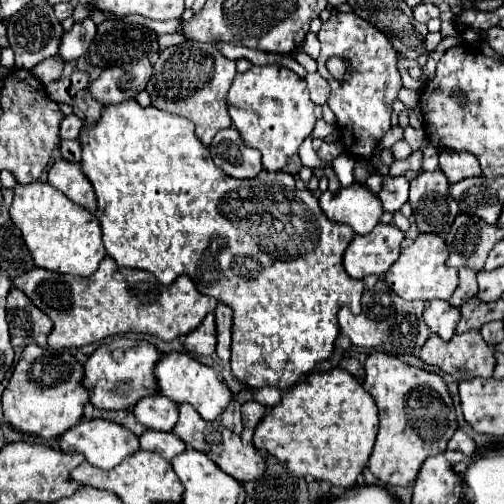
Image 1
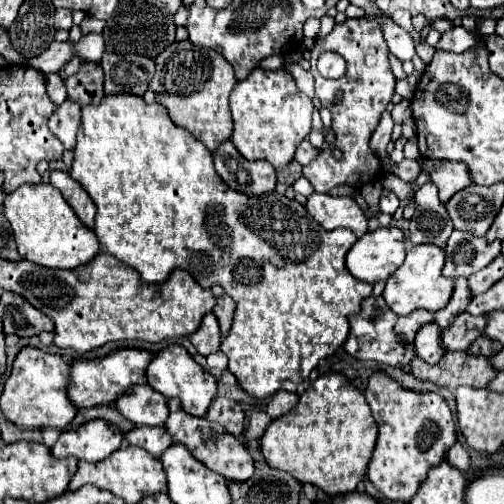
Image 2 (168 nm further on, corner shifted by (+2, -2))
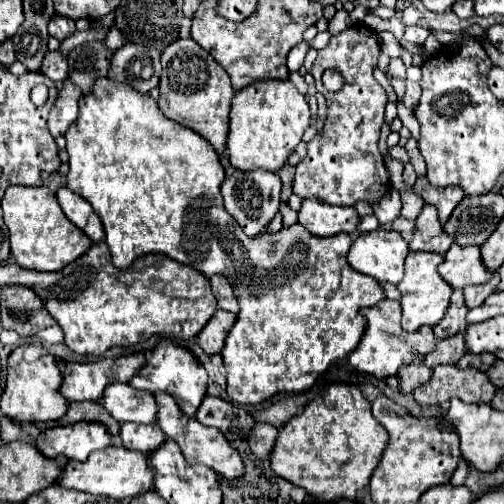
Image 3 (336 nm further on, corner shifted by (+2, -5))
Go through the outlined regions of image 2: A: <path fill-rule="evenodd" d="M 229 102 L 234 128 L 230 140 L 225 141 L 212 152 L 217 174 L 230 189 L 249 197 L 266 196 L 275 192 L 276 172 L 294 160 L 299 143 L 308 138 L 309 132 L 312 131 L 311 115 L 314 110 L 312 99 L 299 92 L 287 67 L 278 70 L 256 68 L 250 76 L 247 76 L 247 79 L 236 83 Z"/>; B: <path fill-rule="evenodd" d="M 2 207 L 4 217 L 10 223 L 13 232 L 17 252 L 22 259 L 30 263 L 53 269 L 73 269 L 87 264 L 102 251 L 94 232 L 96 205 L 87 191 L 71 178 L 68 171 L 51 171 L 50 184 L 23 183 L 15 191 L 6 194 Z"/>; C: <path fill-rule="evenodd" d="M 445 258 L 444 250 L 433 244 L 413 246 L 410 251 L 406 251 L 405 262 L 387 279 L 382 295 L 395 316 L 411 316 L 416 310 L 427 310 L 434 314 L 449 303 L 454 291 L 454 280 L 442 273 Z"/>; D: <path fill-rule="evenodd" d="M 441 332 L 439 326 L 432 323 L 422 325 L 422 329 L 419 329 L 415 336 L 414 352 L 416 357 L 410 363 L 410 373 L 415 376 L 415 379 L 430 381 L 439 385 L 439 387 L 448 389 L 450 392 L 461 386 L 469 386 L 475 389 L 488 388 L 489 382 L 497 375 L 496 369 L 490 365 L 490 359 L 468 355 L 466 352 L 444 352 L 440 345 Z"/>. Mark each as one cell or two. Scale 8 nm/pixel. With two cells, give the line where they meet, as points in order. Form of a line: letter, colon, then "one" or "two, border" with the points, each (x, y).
A: two, border (230, 139), (230, 142), (247, 159), (264, 159), (276, 171)
B: two, border (50, 184), (61, 193), (74, 214), (93, 230)
C: one
D: two, border (444, 352), (437, 364), (430, 364), (421, 357), (416, 357)

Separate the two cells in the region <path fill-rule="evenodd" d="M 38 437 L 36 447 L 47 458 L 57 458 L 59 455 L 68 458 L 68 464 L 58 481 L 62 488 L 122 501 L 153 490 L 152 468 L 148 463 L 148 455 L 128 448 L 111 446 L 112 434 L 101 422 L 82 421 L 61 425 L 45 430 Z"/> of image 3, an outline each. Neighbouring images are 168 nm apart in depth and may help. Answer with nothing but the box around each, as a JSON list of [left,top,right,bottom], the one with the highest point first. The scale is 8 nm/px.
[[36,421,112,462],[58,446,152,501]]

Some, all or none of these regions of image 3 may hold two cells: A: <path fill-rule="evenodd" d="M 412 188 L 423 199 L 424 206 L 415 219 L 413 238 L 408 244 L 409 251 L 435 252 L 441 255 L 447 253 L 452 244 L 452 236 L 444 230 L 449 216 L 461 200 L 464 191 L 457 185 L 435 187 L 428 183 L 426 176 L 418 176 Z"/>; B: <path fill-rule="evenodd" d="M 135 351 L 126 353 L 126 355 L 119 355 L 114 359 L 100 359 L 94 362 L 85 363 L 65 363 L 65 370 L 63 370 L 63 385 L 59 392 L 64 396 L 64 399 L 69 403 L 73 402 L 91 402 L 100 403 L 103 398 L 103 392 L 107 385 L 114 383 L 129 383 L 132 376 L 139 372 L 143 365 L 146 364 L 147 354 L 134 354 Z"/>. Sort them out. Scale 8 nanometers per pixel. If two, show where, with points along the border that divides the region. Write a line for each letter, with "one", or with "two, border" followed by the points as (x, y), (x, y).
A: two, border (424, 203), (430, 203), (435, 208), (439, 222), (443, 225)
B: one

